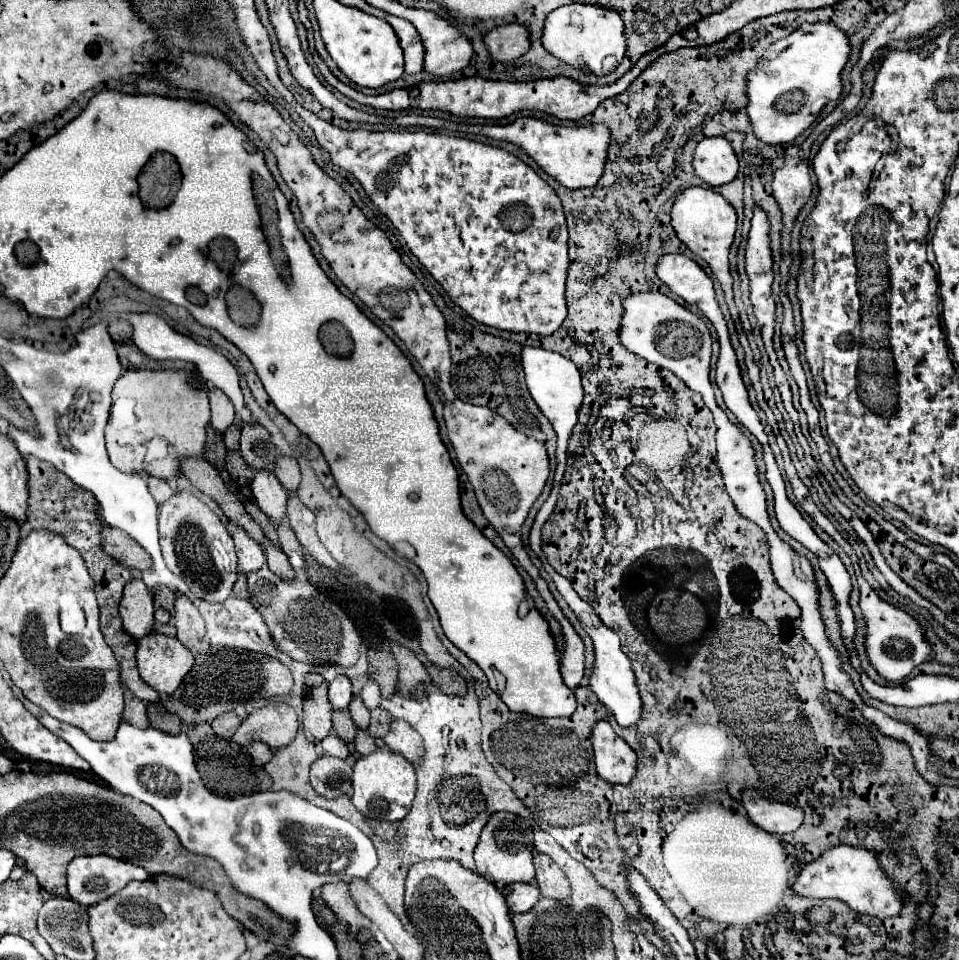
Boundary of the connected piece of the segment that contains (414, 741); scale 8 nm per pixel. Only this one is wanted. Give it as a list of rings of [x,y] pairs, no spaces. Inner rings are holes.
[[[391,720],[389,732],[383,740],[389,750],[403,754],[409,762],[417,762],[417,758],[421,758],[421,736],[405,724],[405,720]]]

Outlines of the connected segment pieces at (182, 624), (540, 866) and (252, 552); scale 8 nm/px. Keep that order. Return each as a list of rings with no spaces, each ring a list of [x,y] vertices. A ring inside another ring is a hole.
[[[175,592],[175,628],[177,628],[177,638],[185,646],[193,646],[205,636],[205,622],[197,610],[197,606],[181,592]]]
[[[535,854],[533,862],[537,870],[537,884],[543,890],[541,896],[555,898],[555,900],[565,900],[571,896],[571,888],[565,872],[547,854]],[[563,890],[569,890],[569,892],[565,894]]]
[[[241,526],[233,528],[231,538],[235,542],[235,550],[237,550],[237,558],[239,558],[239,568],[243,572],[259,570],[259,566],[263,564],[263,556],[265,556],[263,548]]]

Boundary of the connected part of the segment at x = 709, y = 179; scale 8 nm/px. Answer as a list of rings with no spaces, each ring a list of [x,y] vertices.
[[[723,136],[701,140],[695,150],[693,166],[695,174],[711,188],[733,182],[739,170],[737,156]]]

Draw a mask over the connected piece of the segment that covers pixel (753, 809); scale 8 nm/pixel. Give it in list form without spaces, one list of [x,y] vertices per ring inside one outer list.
[[[753,790],[743,792],[743,806],[751,822],[767,832],[795,832],[803,822],[803,812],[799,810],[799,806],[765,800],[763,796],[757,796]]]

